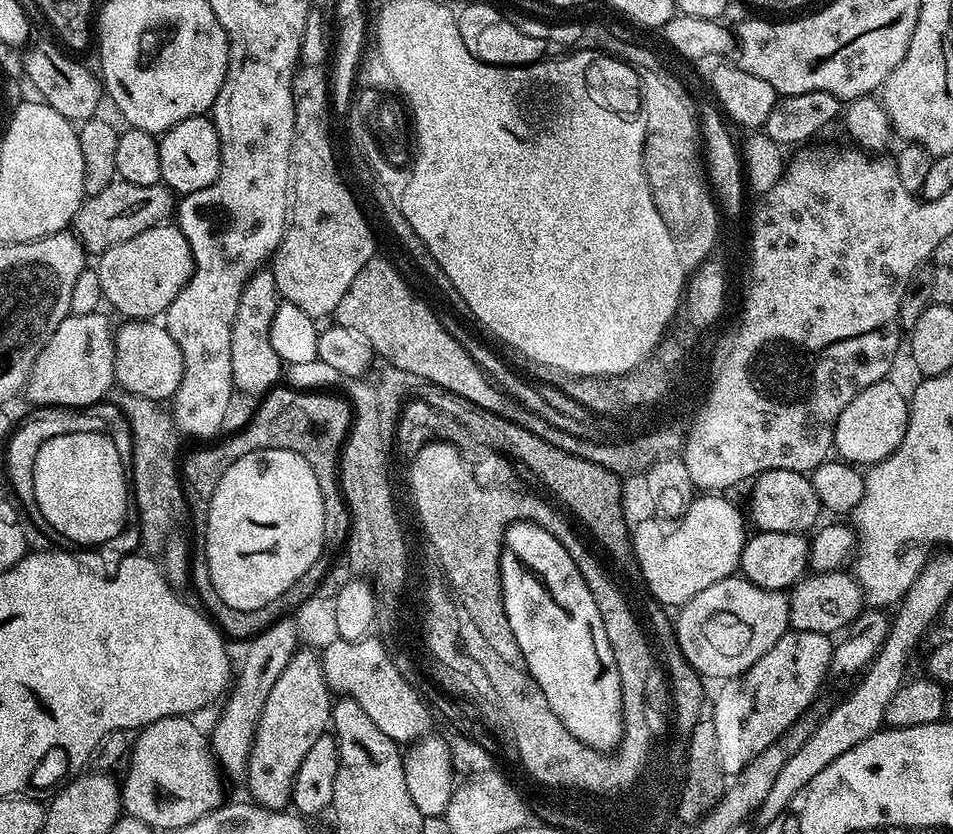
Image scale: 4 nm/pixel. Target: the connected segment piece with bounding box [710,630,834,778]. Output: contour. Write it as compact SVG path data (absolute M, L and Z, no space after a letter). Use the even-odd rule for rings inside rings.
M790 630L754 666L719 685L716 705L710 712L718 734L718 751L728 778L734 778L762 750L780 739L816 700L824 679L829 679L834 640L822 632Z

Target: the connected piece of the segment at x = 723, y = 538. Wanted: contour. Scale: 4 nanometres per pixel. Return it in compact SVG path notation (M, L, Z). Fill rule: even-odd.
M700 494L686 514L669 527L653 518L642 522L631 533L637 564L652 596L663 606L685 604L694 594L714 586L739 569L746 531L745 517L724 494Z

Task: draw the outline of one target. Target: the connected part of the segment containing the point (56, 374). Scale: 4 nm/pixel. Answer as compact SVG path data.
M103 311L91 312L90 314L70 314L50 334L50 342L42 346L42 354L32 367L32 373L28 376L26 396L29 396L36 404L44 404L49 409L68 407L77 410L88 410L96 404L116 384L116 338L114 324L104 317Z

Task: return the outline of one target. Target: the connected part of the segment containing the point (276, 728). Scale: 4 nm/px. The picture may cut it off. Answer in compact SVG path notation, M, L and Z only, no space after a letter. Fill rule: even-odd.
M301 647L290 658L286 670L278 674L278 682L266 694L262 714L256 723L252 749L248 755L248 792L253 801L262 808L284 810L289 807L294 778L302 758L318 737L329 731L332 718L333 693L328 687L320 656Z

